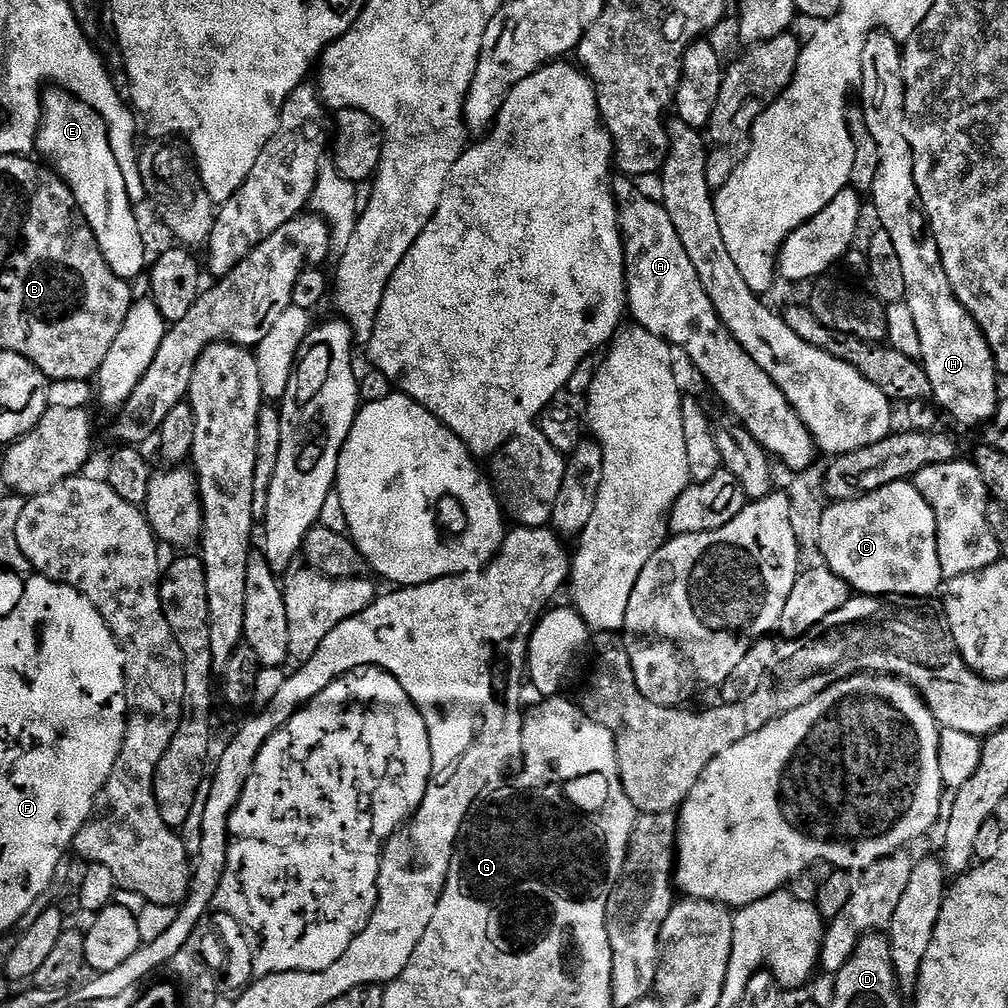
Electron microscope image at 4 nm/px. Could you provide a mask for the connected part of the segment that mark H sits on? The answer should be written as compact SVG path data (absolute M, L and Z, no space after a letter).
M879 30L870 32L866 38L866 46L862 50L862 74L858 81L858 89L860 88L860 100L858 100L858 107L864 111L866 118L866 126L870 130L870 138L874 138L878 150L878 170L874 174L874 186L870 193L872 204L876 207L876 216L880 219L879 227L890 234L890 242L894 242L894 250L898 250L898 262L902 262L902 278L906 278L906 290L904 291L904 300L907 303L910 314L914 318L914 330L918 330L918 342L920 343L919 361L924 365L926 370L926 378L930 378L930 386L932 387L932 400L941 408L944 407L954 419L960 424L976 424L987 422L992 419L992 415L996 413L996 405L998 403L998 395L996 396L996 379L998 373L996 370L996 363L992 361L992 351L988 348L984 335L980 327L974 322L972 315L968 313L956 301L954 290L950 286L950 282L946 278L946 270L940 261L938 254L938 246L935 240L932 239L929 229L926 227L926 217L920 206L920 195L914 186L914 174L912 173L912 147L908 141L908 135L904 129L904 79L902 78L902 58L904 57L902 51L901 41L894 39L888 32L881 32Z

